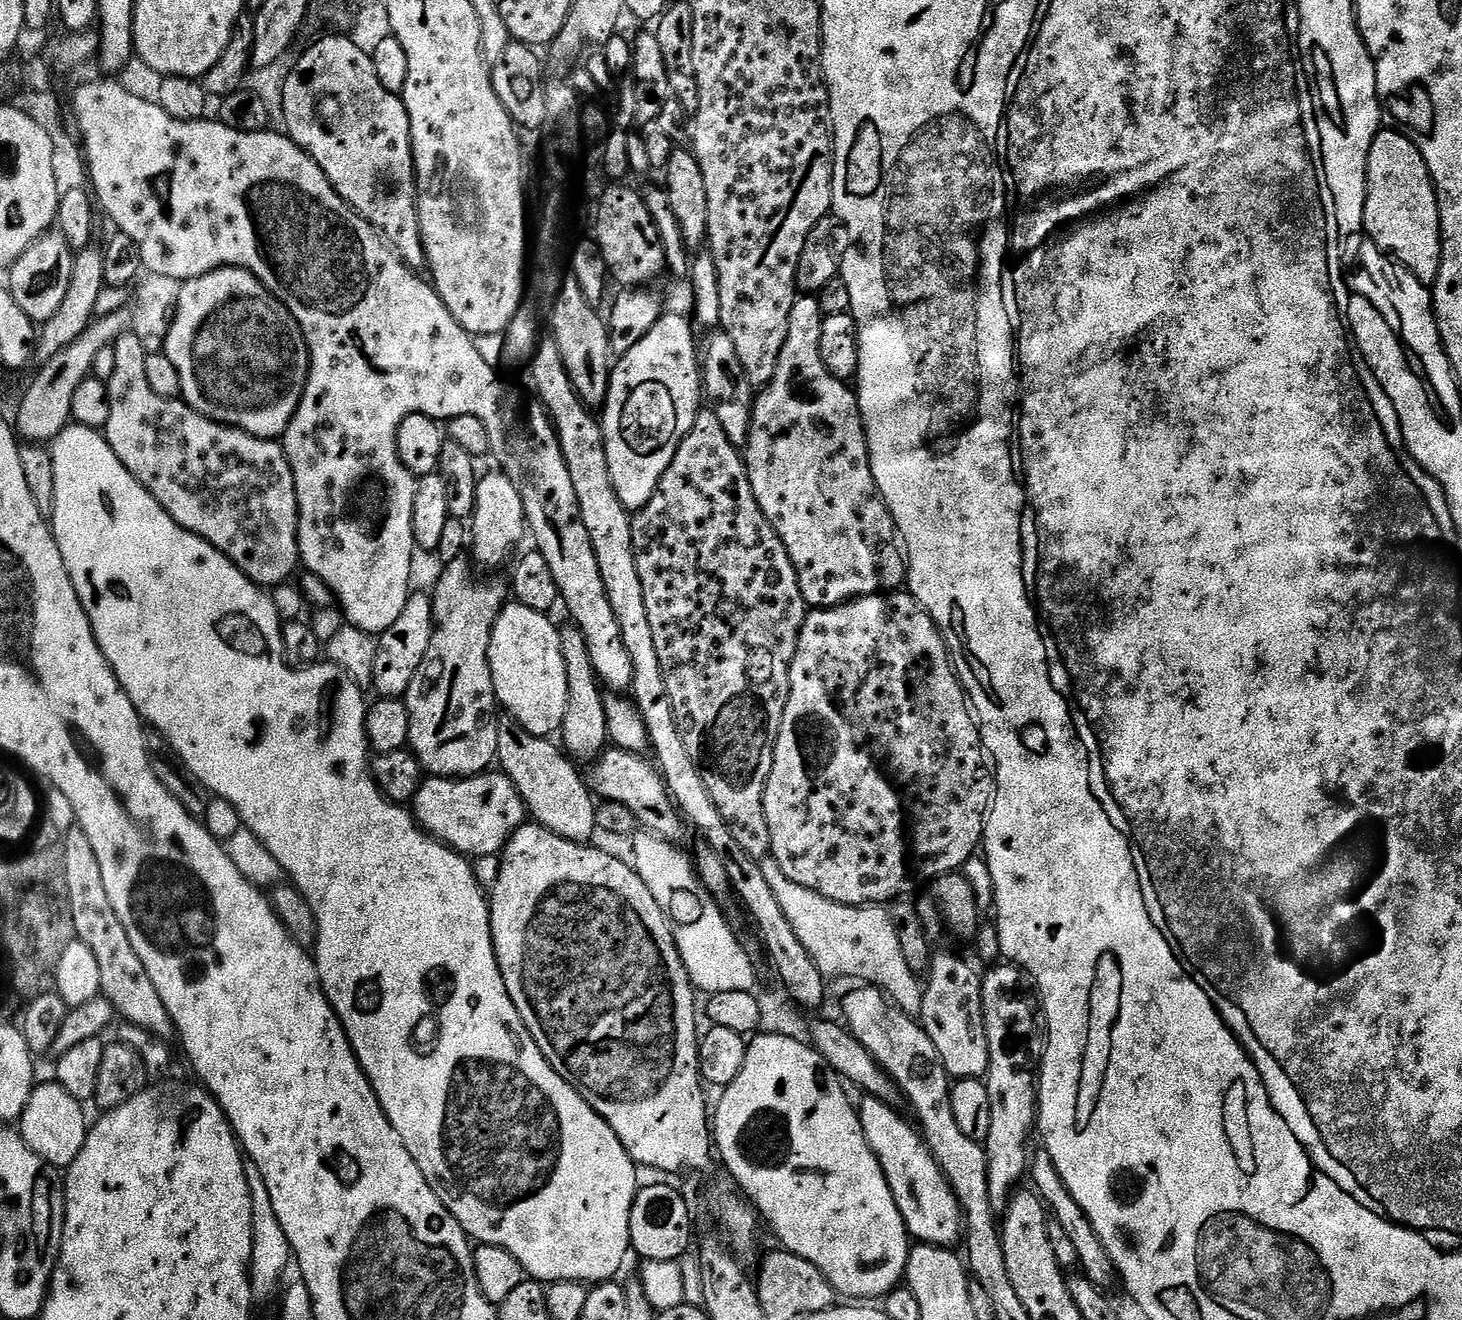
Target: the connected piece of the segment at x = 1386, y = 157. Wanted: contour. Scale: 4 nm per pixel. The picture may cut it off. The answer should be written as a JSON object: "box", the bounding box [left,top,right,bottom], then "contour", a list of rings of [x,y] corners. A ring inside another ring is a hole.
{"box":[1364,128,1441,286],"contour":[[[1396,128],[1381,129],[1371,143],[1367,158],[1368,194],[1364,202],[1365,235],[1371,237],[1383,254],[1392,257],[1401,267],[1415,274],[1423,284],[1432,286],[1440,272],[1441,238],[1440,208],[1437,206],[1435,184],[1421,151],[1411,139]]]}

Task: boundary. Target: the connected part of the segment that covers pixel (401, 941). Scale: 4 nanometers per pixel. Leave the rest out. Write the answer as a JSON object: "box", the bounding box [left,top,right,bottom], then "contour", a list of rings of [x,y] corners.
{"box":[50,423,638,1286],"contour":[[[73,423],[71,426],[63,428],[60,431],[56,439],[51,441],[50,447],[52,450],[52,461],[54,462],[54,506],[50,513],[50,527],[56,539],[58,550],[62,550],[62,562],[66,562],[66,570],[70,574],[70,582],[74,582],[74,590],[86,610],[86,618],[90,618],[90,626],[94,630],[94,638],[98,642],[106,662],[114,670],[122,690],[126,690],[130,702],[134,702],[134,706],[140,711],[141,721],[147,722],[149,725],[152,723],[168,739],[169,746],[176,751],[177,757],[175,756],[175,759],[183,765],[187,775],[191,776],[201,789],[207,790],[209,793],[212,791],[211,795],[215,799],[230,802],[230,806],[234,806],[240,811],[241,825],[249,828],[262,842],[262,846],[266,846],[266,850],[278,862],[281,873],[287,879],[288,876],[292,879],[289,880],[291,887],[300,891],[302,898],[308,903],[316,923],[314,963],[316,966],[316,977],[320,980],[320,987],[323,988],[325,998],[331,1002],[332,1008],[336,1011],[336,1017],[340,1020],[340,1027],[343,1028],[344,1033],[348,1036],[348,1044],[352,1047],[352,1053],[356,1055],[356,1061],[359,1062],[360,1068],[364,1072],[364,1077],[370,1082],[370,1086],[374,1090],[374,1094],[378,1098],[378,1102],[382,1106],[390,1126],[398,1134],[402,1146],[406,1146],[410,1158],[414,1158],[418,1170],[427,1178],[428,1185],[436,1191],[436,1197],[440,1199],[442,1206],[446,1206],[448,1213],[459,1222],[462,1230],[477,1245],[489,1244],[490,1246],[505,1248],[516,1259],[517,1263],[520,1264],[525,1277],[537,1282],[550,1285],[554,1282],[562,1282],[563,1280],[573,1280],[579,1284],[595,1286],[619,1277],[616,1275],[619,1274],[620,1267],[624,1264],[624,1259],[630,1256],[630,1249],[632,1247],[630,1242],[630,1210],[634,1206],[634,1198],[638,1191],[638,1183],[636,1184],[638,1165],[636,1161],[630,1158],[630,1154],[622,1146],[618,1134],[614,1134],[614,1130],[610,1130],[608,1123],[549,1066],[546,1058],[538,1050],[536,1043],[524,1031],[524,1023],[520,1020],[520,1015],[514,1006],[514,1002],[508,997],[506,982],[502,978],[500,967],[496,961],[496,951],[492,945],[492,923],[488,917],[489,901],[486,899],[485,889],[484,892],[480,889],[479,882],[476,881],[475,876],[472,874],[472,868],[468,865],[471,863],[461,856],[459,852],[452,851],[452,849],[445,847],[440,841],[429,836],[416,823],[416,818],[412,815],[411,811],[407,807],[394,804],[386,799],[381,794],[375,780],[372,779],[370,749],[367,740],[364,739],[366,699],[364,700],[363,694],[360,693],[361,687],[351,679],[343,668],[336,668],[335,665],[329,662],[317,662],[310,668],[295,669],[288,667],[284,663],[284,651],[282,650],[282,634],[280,633],[282,623],[278,612],[274,608],[271,595],[261,588],[260,585],[253,582],[253,580],[246,578],[246,574],[242,574],[242,570],[238,570],[238,566],[234,566],[234,562],[230,562],[230,558],[226,558],[214,546],[210,546],[202,538],[195,536],[193,532],[187,532],[185,528],[178,526],[174,522],[174,518],[170,518],[170,514],[166,514],[166,510],[162,510],[162,506],[158,506],[156,499],[125,470],[122,462],[118,462],[114,450],[110,450],[108,441],[104,439],[97,429],[83,428],[81,424]]]}

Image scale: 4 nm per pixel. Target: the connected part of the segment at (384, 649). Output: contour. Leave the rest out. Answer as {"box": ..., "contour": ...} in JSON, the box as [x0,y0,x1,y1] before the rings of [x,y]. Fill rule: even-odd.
{"box":[370,591,433,698],"contour":[[[413,591],[390,630],[379,633],[370,681],[371,687],[376,687],[377,697],[403,698],[408,693],[414,674],[418,674],[418,666],[422,666],[422,658],[426,658],[426,650],[430,650],[433,627],[431,595],[427,591]]]}

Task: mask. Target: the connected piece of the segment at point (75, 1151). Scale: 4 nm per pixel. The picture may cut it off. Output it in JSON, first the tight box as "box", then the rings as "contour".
{"box":[18,1082,89,1170],"contour":[[[55,1082],[37,1083],[18,1121],[18,1131],[26,1146],[56,1170],[67,1170],[78,1158],[88,1137],[89,1121],[84,1121],[85,1105]]]}

